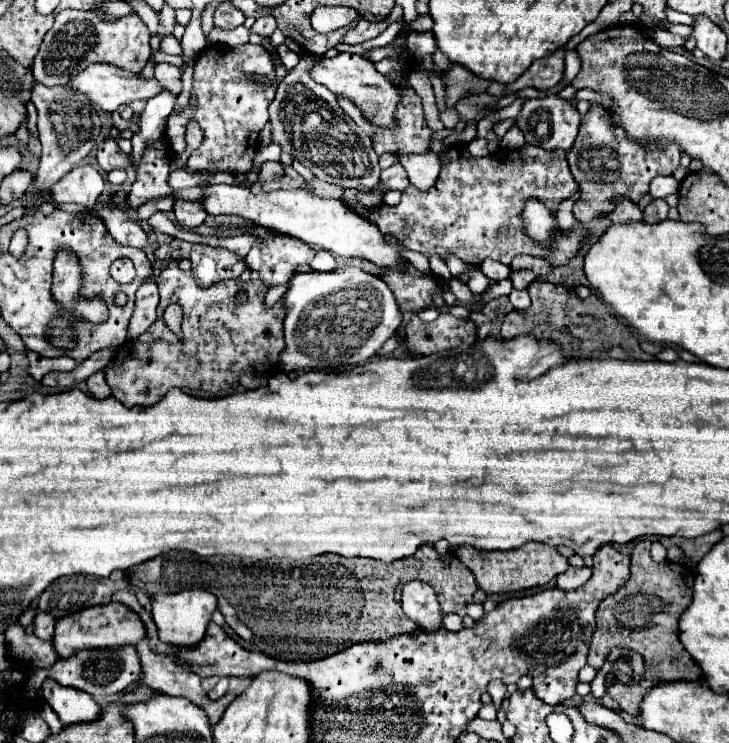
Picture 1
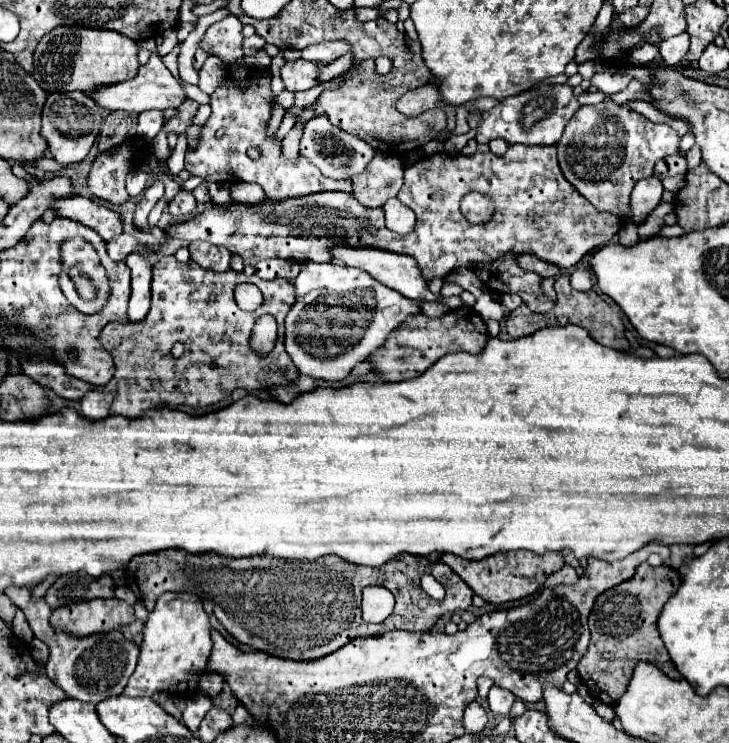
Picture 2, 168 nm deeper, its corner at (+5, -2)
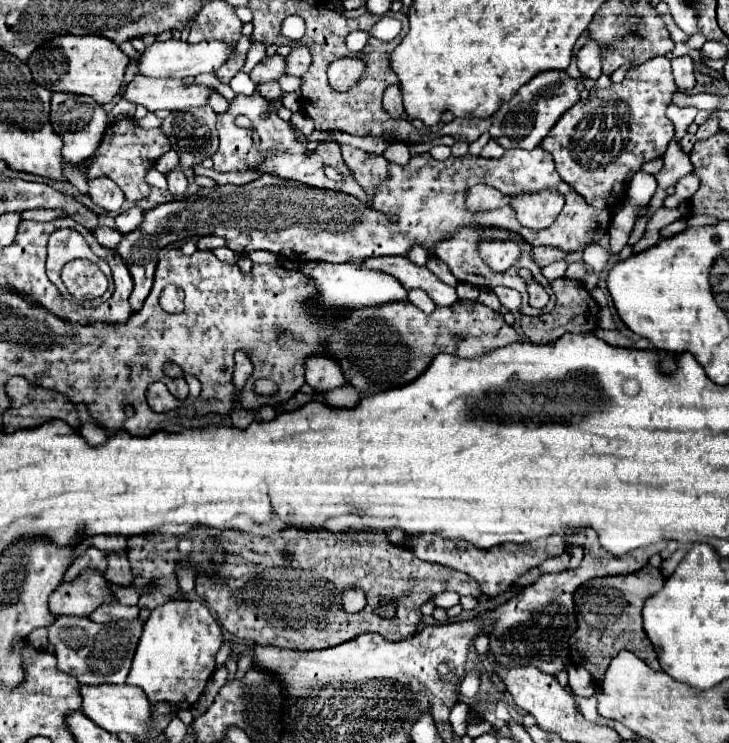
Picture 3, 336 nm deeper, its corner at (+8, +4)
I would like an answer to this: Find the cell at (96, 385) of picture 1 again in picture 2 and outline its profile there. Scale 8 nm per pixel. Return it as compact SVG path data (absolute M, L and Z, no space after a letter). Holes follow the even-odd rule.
M97 392L97 394L89 394L87 398L81 400L81 412L87 420L97 422L109 416L109 406L111 406L113 396L107 392Z

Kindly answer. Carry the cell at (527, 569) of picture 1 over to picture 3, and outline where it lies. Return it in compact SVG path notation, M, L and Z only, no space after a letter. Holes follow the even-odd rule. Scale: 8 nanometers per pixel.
M422 534L422 536L408 536L408 544L414 548L416 556L420 560L428 560L428 562L436 562L436 564L442 564L446 568L452 568L452 570L458 570L458 572L464 572L464 574L470 574L470 578L474 578L478 584L480 584L480 590L482 594L486 596L500 596L508 590L514 588L514 582L530 572L532 568L540 566L544 560L557 556L565 549L566 541L560 536L552 536L552 546L550 546L550 536L546 538L539 538L532 542L525 544L519 544L514 546L514 543L506 543L504 546L496 546L496 548L490 548L490 550L480 550L476 546L472 546L470 542L454 542L454 540L444 540L444 538L438 538L436 534Z

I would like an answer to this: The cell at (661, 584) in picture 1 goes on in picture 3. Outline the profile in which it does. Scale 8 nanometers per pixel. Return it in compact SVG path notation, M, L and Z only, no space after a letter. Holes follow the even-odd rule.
M646 564L644 568L640 568L634 574L596 578L578 588L578 592L574 594L578 630L572 638L570 652L572 652L572 660L578 662L578 666L586 668L592 674L592 678L596 680L596 684L602 682L610 660L622 650L634 652L638 658L642 658L654 670L660 670L654 646L646 638L646 632L642 626L642 606L654 592L662 590L664 584L666 584L666 578L660 572L660 568L652 568L650 564ZM620 594L626 594L626 600ZM574 654L578 654L578 656L574 656Z

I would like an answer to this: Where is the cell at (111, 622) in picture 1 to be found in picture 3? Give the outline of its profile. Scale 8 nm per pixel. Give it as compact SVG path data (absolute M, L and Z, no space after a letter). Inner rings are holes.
M86 570L78 576L78 580L60 584L50 596L50 612L52 614L68 614L68 616L90 616L102 604L116 604L116 596L108 590L104 578Z

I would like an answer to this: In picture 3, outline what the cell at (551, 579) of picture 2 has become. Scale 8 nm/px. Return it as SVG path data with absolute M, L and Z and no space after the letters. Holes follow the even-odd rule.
M562 554L562 556L558 556L558 558L550 558L550 560L542 562L538 568L540 568L542 574L548 574L548 572L562 572L562 570L568 568L568 556Z

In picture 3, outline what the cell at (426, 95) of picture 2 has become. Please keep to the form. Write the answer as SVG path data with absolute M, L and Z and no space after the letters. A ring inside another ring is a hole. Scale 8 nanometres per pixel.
M398 84L386 88L382 104L384 104L384 110L386 110L392 118L402 118L402 114L404 114L406 110L404 110L404 106L402 106L402 90L400 90Z

